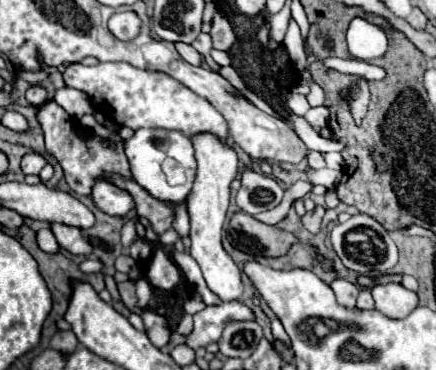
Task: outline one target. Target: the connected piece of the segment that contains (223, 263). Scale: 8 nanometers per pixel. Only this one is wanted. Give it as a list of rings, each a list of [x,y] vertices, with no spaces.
[[[194,135],[192,137],[194,151],[196,151],[196,179],[192,191],[188,193],[188,213],[190,213],[190,239],[192,249],[190,255],[202,269],[208,289],[218,295],[222,301],[232,301],[242,295],[242,273],[232,257],[222,247],[222,225],[226,219],[228,199],[230,199],[230,183],[238,175],[238,155],[232,147],[220,143],[214,135]]]

